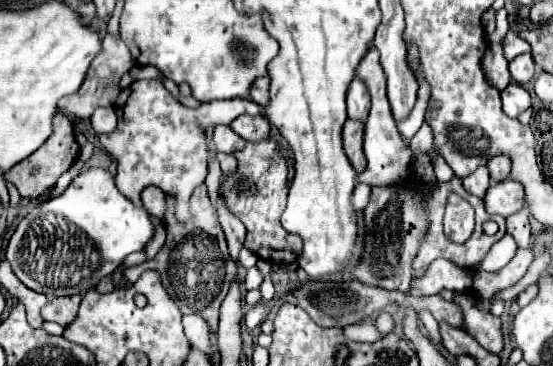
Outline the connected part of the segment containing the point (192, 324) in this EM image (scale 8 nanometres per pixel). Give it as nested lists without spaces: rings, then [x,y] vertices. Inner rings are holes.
[[[184,315],[182,325],[184,325],[184,335],[188,337],[192,347],[196,347],[196,349],[212,349],[210,325],[200,315]]]

